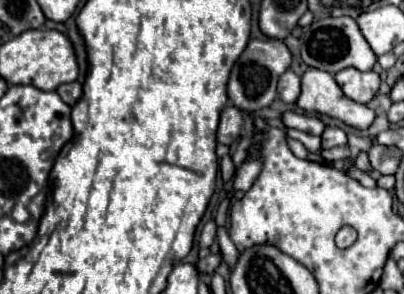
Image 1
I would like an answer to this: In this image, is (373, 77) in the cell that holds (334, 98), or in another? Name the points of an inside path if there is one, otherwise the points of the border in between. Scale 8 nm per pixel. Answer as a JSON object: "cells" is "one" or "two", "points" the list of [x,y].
{"cells":"two","points":[[334,75],[337,84],[345,93],[345,96],[348,96],[355,102],[367,105]]}

